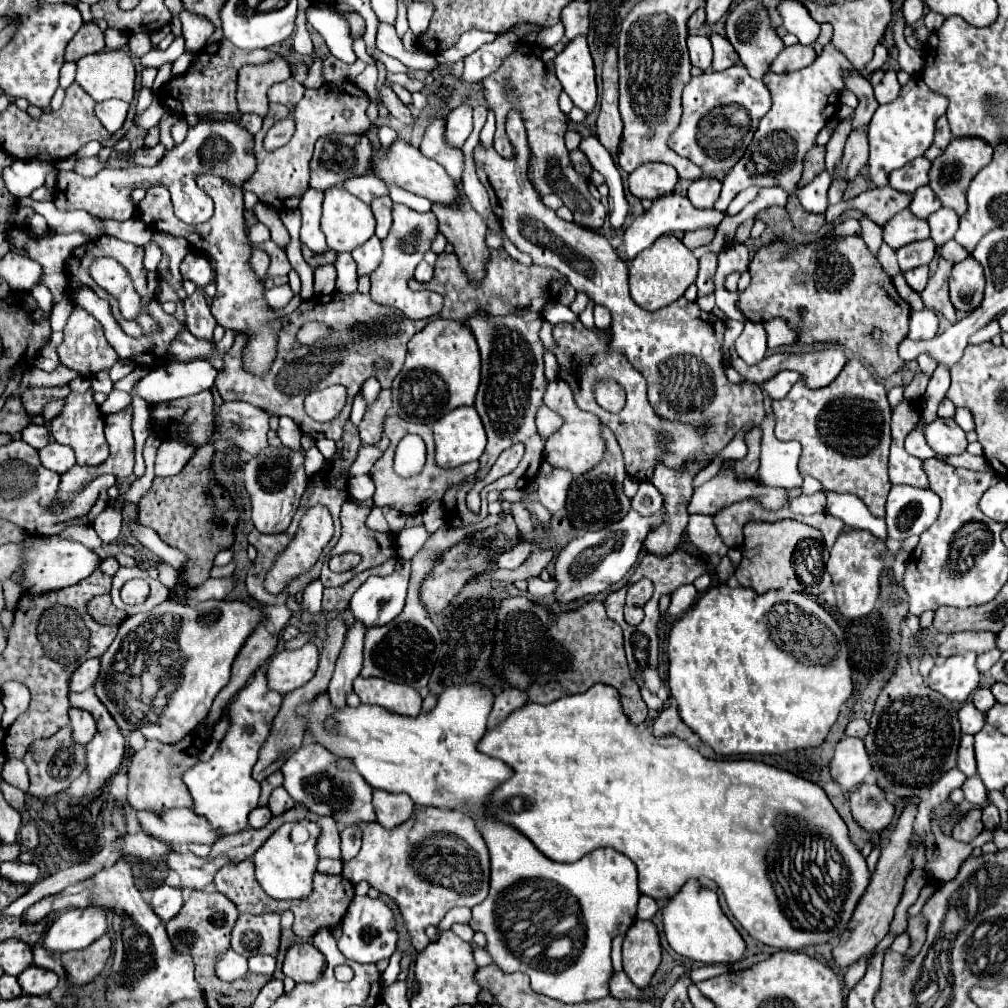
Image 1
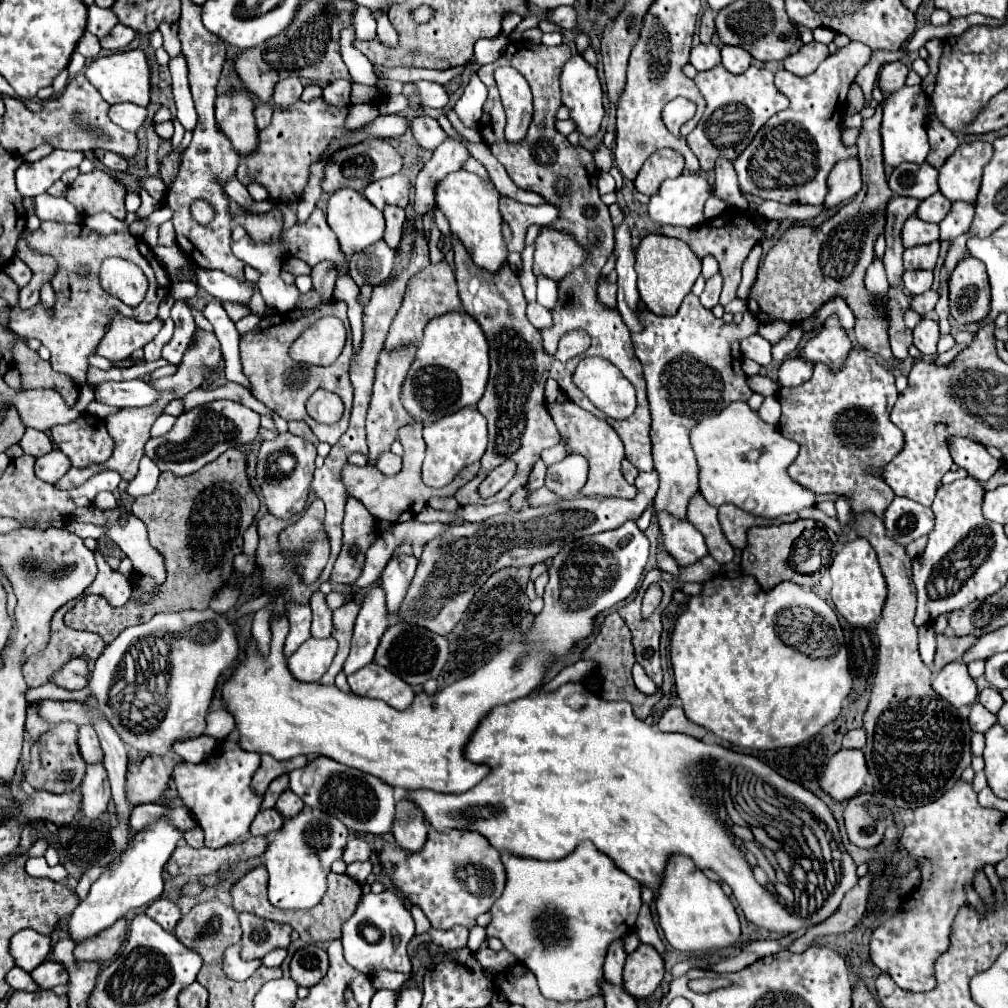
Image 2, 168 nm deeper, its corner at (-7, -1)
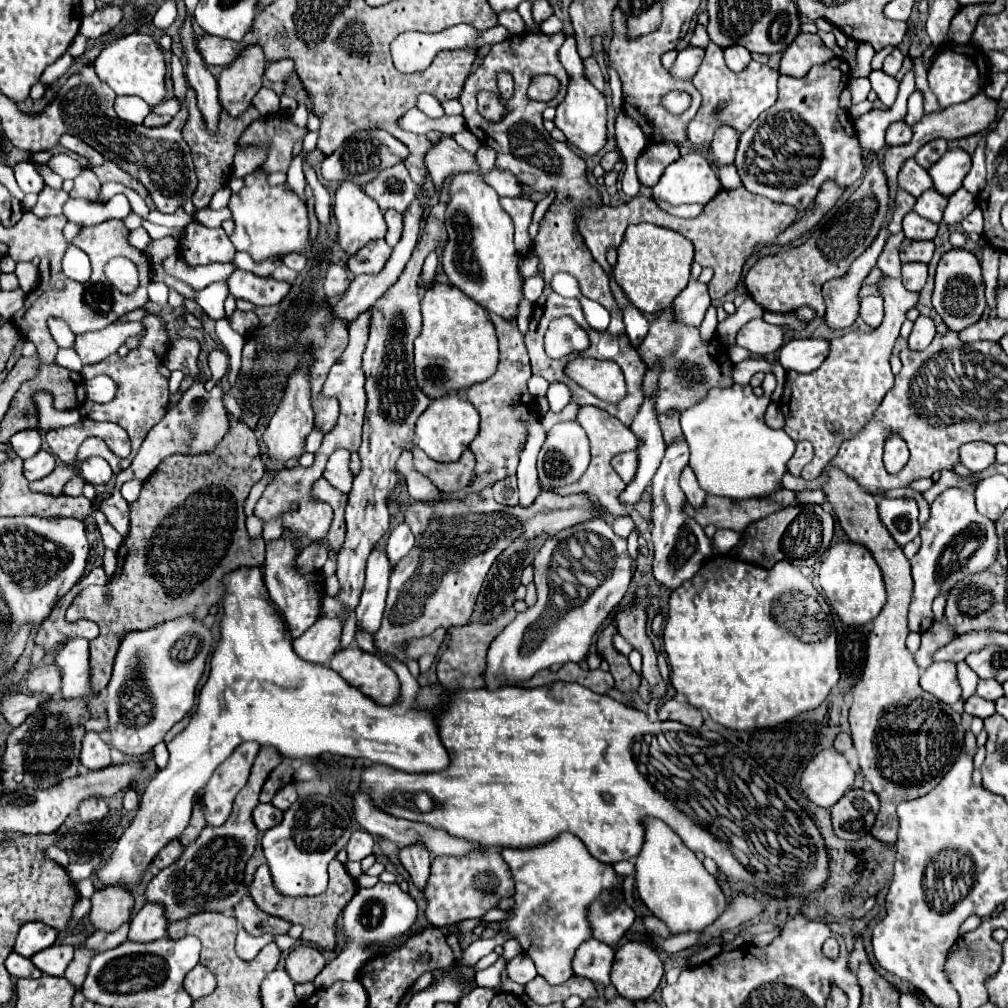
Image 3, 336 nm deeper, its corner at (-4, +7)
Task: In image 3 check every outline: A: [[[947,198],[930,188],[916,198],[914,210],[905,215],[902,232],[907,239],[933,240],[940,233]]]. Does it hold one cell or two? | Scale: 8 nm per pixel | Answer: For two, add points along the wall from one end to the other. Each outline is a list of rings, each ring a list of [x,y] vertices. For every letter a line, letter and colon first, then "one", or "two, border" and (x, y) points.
A: two, border (914, 209), (920, 216), (940, 225)

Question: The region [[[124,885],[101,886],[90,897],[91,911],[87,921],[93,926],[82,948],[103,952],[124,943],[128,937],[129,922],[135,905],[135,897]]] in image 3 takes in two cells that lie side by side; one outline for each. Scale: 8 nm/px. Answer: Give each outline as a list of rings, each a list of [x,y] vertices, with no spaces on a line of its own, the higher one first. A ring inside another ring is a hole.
[[[124,885],[101,886],[90,897],[91,911],[87,921],[91,920],[93,930],[113,932],[125,922],[130,922],[135,905],[135,897],[130,888]]]
[[[125,922],[119,929],[116,929],[113,932],[93,930],[81,947],[93,950],[93,952],[103,952],[108,949],[114,949],[127,940],[128,930],[128,922]]]

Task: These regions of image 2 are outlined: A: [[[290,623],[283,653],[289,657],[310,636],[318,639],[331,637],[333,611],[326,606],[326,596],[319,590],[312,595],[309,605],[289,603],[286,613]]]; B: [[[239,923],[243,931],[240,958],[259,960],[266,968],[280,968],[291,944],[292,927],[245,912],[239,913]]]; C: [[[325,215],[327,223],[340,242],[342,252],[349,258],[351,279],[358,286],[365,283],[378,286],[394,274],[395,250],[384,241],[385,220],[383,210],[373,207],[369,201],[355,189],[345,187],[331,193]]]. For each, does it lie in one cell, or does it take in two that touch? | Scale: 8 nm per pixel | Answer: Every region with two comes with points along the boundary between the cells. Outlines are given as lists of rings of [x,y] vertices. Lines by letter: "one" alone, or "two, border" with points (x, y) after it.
A: two, border (309, 605), (312, 616), (310, 624), (311, 635)
B: two, border (286, 949), (281, 947), (274, 948), (258, 959)
C: two, border (382, 240), (378, 240), (348, 257)

